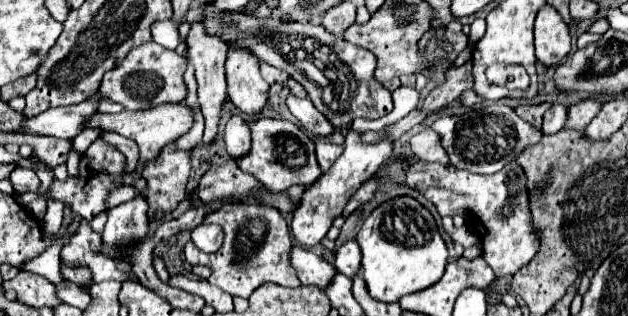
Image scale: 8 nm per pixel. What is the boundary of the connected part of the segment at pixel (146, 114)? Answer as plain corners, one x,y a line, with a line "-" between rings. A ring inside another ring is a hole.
179,102
179,104
159,104
151,110
139,110
139,112
95,114
87,122
87,126
99,126
101,130
113,130
113,132
119,132
121,136
127,136
127,138
135,140
137,146
139,146
139,164
137,164
135,172
131,172
131,178
139,178
141,172
143,172
143,164
155,160
155,156
159,156
163,146
167,146
169,142
187,134
193,126
193,120
195,120
193,108
189,108
185,102

